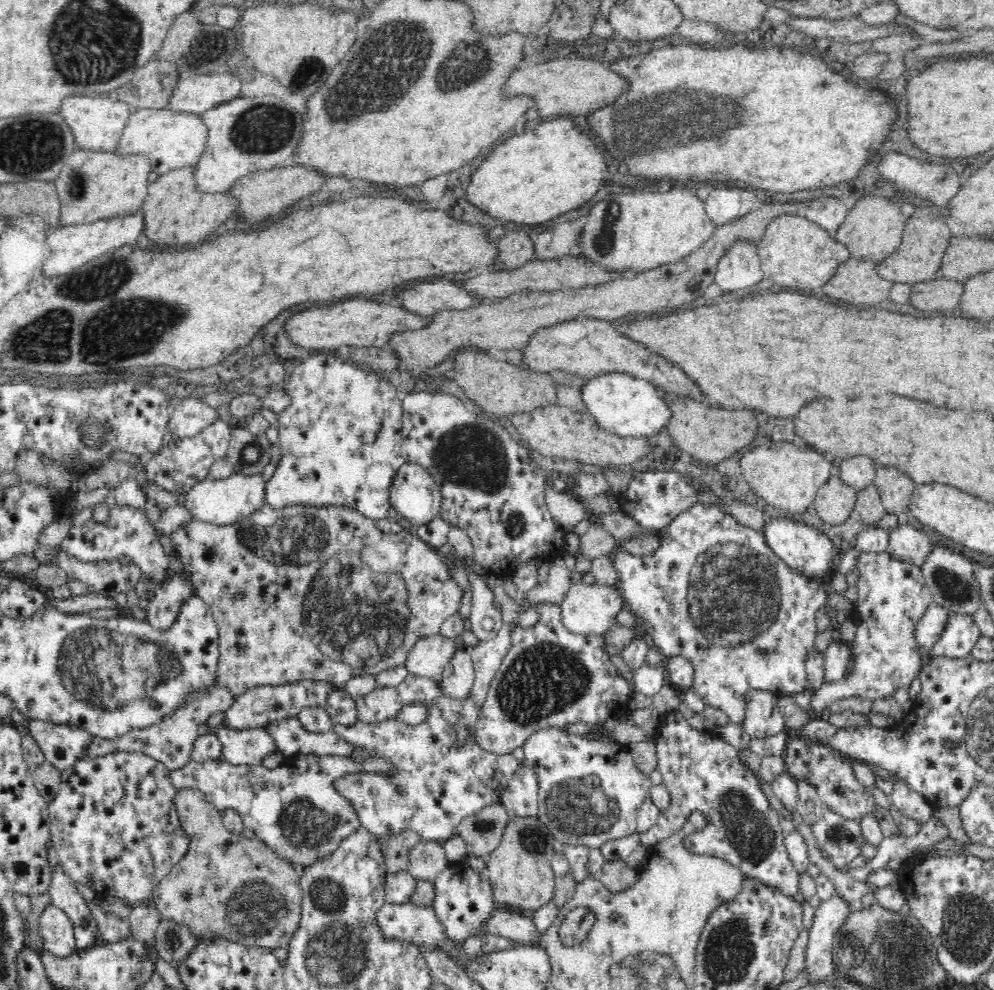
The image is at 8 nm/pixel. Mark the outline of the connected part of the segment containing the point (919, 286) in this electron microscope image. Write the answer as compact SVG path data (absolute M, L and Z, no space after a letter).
M940 275L934 279L915 282L911 287L910 302L922 310L954 308L964 294L964 282L942 278Z

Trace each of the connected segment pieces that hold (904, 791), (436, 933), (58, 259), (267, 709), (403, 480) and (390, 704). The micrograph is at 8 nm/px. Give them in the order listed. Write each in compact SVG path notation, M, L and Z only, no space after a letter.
M892 771L890 784L890 800L902 814L918 820L921 824L931 818L935 808L929 805L929 799L914 790L908 779L898 774L898 771Z
M384 902L375 914L375 926L385 942L407 942L421 948L444 944L446 948L455 948L451 952L456 952L459 948L445 940L443 928L432 908Z
M140 206L136 210L102 217L88 224L60 225L59 228L52 229L48 234L48 240L50 240L48 243L50 243L52 250L46 258L46 266L44 266L43 272L46 272L48 276L62 275L100 254L116 250L118 247L127 244L136 243L147 226L144 218L146 218L146 211Z
M301 680L294 684L268 686L262 685L249 689L245 694L238 696L234 705L225 710L222 718L222 728L226 730L260 729L274 719L296 717L306 706L325 706L326 694L332 685L315 680Z
M405 462L389 486L389 502L414 526L420 526L441 515L443 494L426 467Z
M408 674L402 681L400 684L402 696L398 694L398 685L396 685L396 688L377 687L376 690L365 696L354 698L357 720L364 723L378 723L398 717L404 707L418 700L414 698L418 696L418 690L412 692L414 688L410 688L410 682L414 684L414 680L422 680L422 677Z

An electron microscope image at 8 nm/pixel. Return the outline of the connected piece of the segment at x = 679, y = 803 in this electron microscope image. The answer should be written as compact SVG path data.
M677 710L663 715L658 733L656 768L672 793L672 804L661 810L658 822L650 830L640 833L644 845L650 848L680 832L688 816L700 810L704 814L704 826L687 838L692 853L727 860L744 875L754 875L782 887L784 893L799 896L800 873L789 859L780 815L762 790L762 779L745 762L738 760L739 752L734 746L722 737L710 736L701 726L690 724L687 716Z

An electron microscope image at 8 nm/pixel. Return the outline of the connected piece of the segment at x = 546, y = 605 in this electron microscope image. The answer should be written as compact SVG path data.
M542 600L536 607L538 620L534 626L516 626L511 631L512 644L502 657L500 668L491 680L486 698L479 707L475 724L476 740L484 749L502 754L512 752L537 730L547 726L565 727L578 721L598 724L606 719L629 715L629 700L634 693L629 683L612 662L608 653L608 640L603 634L576 635L564 629L561 608L554 602Z

